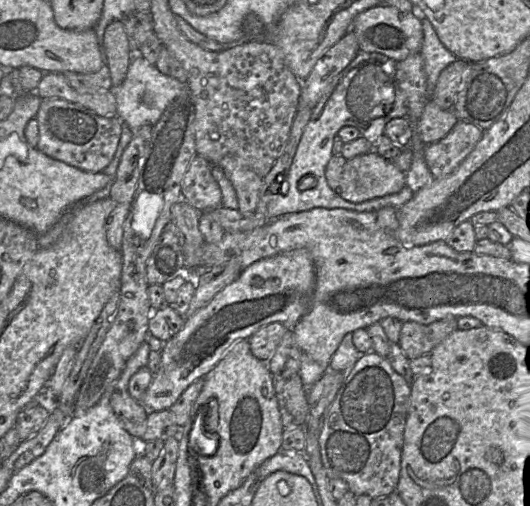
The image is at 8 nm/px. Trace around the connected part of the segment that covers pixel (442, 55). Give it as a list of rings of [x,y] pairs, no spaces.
[[[422,18],[421,23],[423,30],[423,44],[420,54],[422,56],[427,77],[428,93],[431,97],[440,73],[448,65],[458,60],[458,58],[441,43],[429,20]]]

